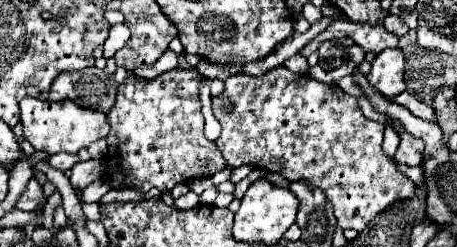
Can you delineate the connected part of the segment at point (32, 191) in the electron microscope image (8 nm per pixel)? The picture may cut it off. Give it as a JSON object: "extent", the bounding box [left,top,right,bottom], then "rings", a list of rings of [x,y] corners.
{"extent":[17,179,45,211],"rings":[[[31,179],[25,193],[21,195],[21,199],[17,201],[17,209],[21,211],[35,211],[41,203],[45,201],[45,193],[43,193],[43,187],[39,185],[37,179]]]}

